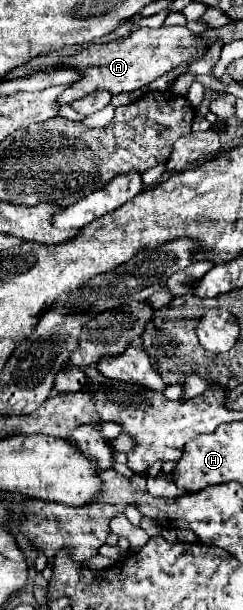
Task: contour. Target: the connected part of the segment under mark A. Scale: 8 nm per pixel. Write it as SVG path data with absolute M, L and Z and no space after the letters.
M161 26L161 28L141 28L133 32L129 38L113 40L107 44L91 44L79 52L65 56L59 68L75 70L81 78L73 82L57 100L57 104L71 104L95 90L107 90L113 96L119 92L133 92L149 82L157 80L165 72L177 68L185 60L203 58L207 48L195 40L195 34L185 26Z

